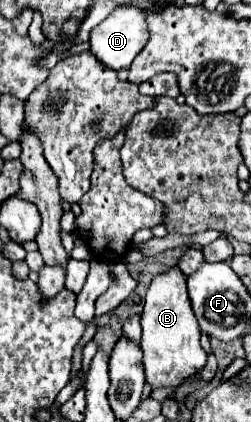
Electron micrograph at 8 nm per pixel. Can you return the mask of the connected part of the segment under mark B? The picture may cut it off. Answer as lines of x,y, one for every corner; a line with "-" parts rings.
178,266
154,276
142,312
142,342
144,372
148,384
154,388
176,388
184,378
196,374
206,364
206,352
200,346
200,328
190,304
186,276

